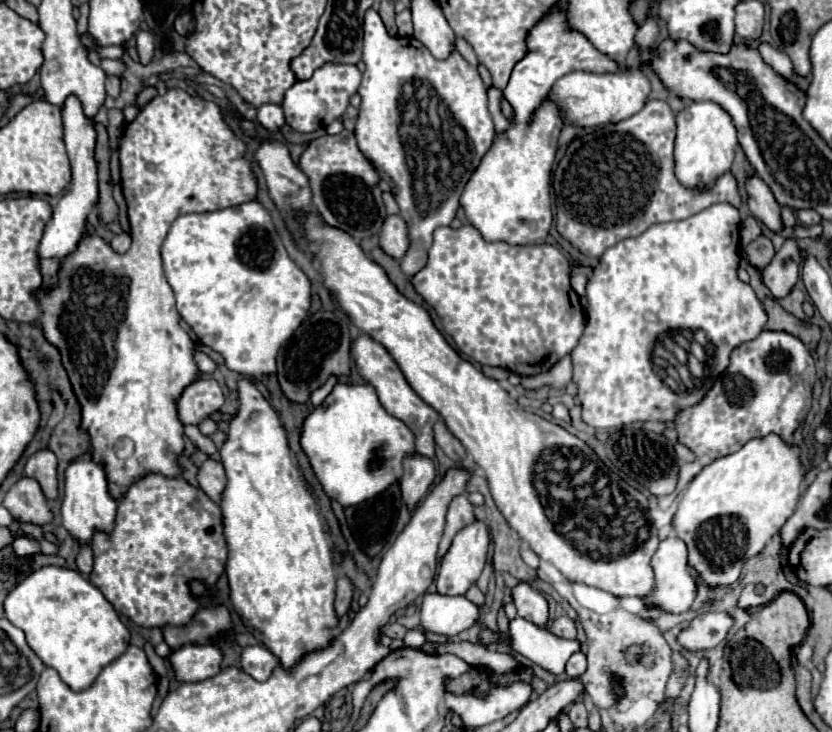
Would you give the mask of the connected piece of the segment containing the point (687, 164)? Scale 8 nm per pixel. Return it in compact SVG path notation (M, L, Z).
M692 102L676 116L676 142L674 142L674 174L684 188L706 190L716 178L726 174L734 162L734 150L738 146L732 118L716 102Z

